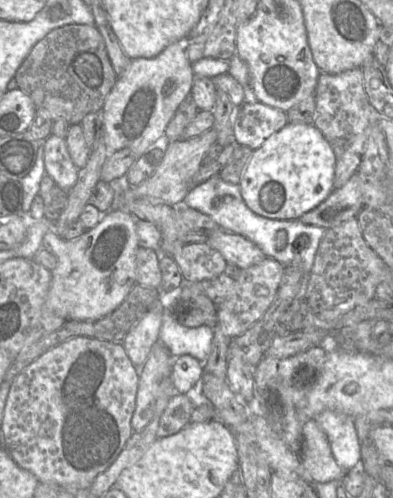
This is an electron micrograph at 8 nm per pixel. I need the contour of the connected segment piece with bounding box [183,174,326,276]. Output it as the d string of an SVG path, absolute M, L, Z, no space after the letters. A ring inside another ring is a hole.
M219 174L213 175L207 181L190 189L183 202L190 208L208 215L223 230L249 239L261 249L266 257L275 259L285 268L290 265L300 266L304 276L309 275L318 246L326 233L324 227L304 224L299 220L270 219L254 213L242 198L239 185L223 181ZM282 230L287 234L287 243L282 250L278 250L275 239L276 234ZM301 235L306 235L309 238L309 244L304 249L297 250L294 247L294 241Z

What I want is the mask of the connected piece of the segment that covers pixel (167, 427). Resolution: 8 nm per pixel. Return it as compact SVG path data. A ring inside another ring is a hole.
M175 393L160 418L157 437L164 438L179 432L190 420L194 405L184 393Z

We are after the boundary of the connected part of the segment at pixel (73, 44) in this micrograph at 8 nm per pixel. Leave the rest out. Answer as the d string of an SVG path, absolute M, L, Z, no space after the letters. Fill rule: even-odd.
M81 24L65 25L50 31L32 48L14 77L18 89L32 99L36 110L45 109L53 121L63 119L71 125L80 124L87 114L101 110L118 80L101 33L95 26Z

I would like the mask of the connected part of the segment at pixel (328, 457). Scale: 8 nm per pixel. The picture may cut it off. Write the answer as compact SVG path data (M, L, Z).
M314 418L303 425L301 459L311 482L340 482L347 472L334 460L328 438Z

